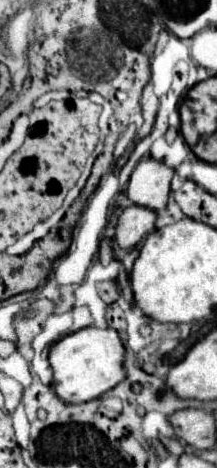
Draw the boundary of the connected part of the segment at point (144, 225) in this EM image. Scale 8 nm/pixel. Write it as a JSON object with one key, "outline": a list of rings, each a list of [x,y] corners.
{"outline":[[[130,205],[118,217],[114,241],[122,249],[134,247],[142,241],[144,235],[154,231],[154,223],[156,223],[156,211],[142,205]]]}

